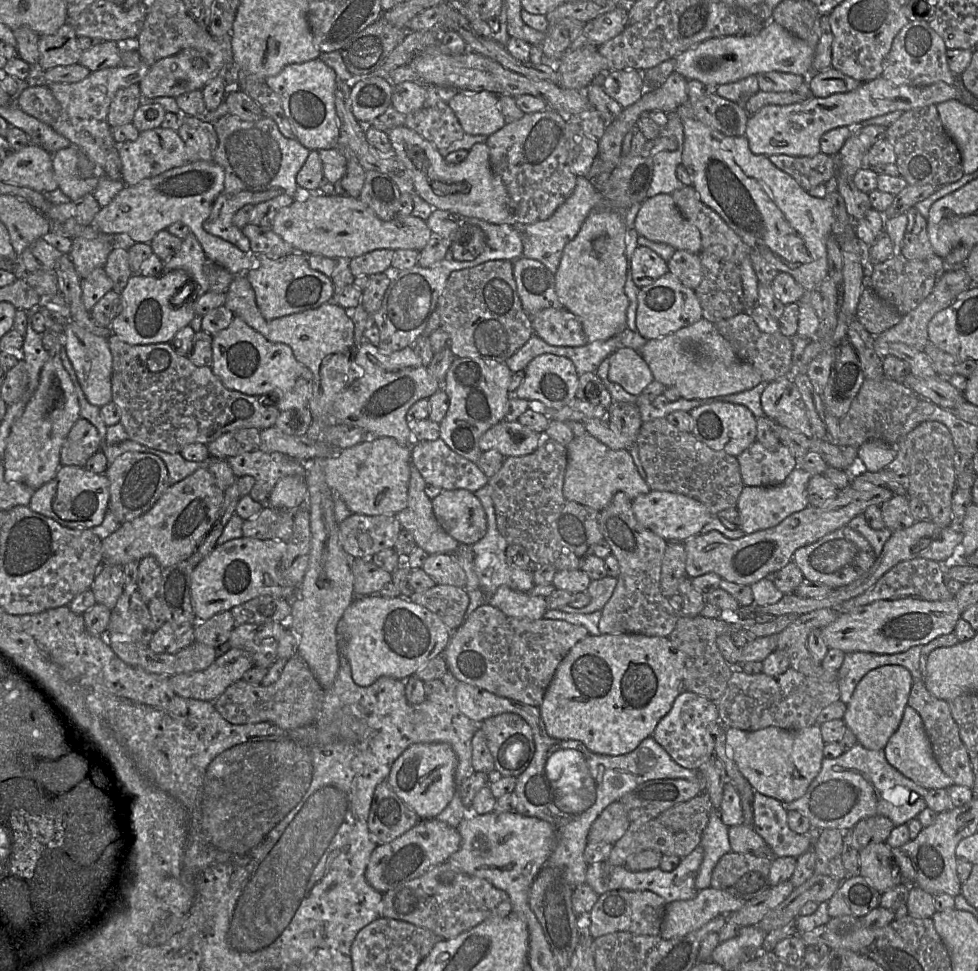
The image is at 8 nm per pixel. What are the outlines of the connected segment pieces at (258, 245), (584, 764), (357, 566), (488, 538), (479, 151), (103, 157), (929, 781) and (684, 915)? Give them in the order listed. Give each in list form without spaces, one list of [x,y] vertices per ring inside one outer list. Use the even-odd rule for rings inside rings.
[[[248,223],[241,231],[249,239],[254,254],[264,254],[271,259],[277,259],[295,252],[293,246],[285,242],[271,228]]]
[[[464,682],[456,687],[456,702],[459,710],[477,724],[502,714],[514,713],[521,716],[531,727],[535,743],[533,759],[526,770],[517,777],[514,794],[514,812],[544,820],[552,825],[556,833],[556,844],[545,865],[556,866],[563,872],[566,882],[575,889],[586,882],[588,864],[584,859],[588,834],[592,824],[610,804],[621,800],[640,784],[659,779],[698,780],[697,770],[689,770],[678,765],[669,754],[651,736],[644,739],[632,752],[621,756],[594,754],[577,740],[558,740],[548,735],[540,708],[500,697]]]
[[[371,558],[354,559],[351,571],[356,597],[378,594],[386,584],[392,581],[392,573],[377,566]]]
[[[487,484],[474,492],[483,505],[487,517],[487,532],[485,536],[472,545],[474,552],[474,568],[479,579],[480,589],[488,604],[496,590],[503,585],[520,592],[529,592],[534,586],[534,569],[512,568],[506,561],[506,548],[508,546],[504,537],[500,534],[497,526],[496,513],[491,497],[491,488]]]
[[[406,125],[395,127],[387,134],[394,154],[412,177],[416,193],[431,206],[492,224],[517,223],[509,208],[507,189],[491,168],[489,148],[485,142],[474,144],[462,162],[450,164],[431,142]]]
[[[141,60],[133,67],[119,65],[93,71],[76,83],[47,84],[61,106],[61,113],[52,124],[52,129],[87,156],[95,166],[94,176],[106,175],[111,180],[122,180],[122,162],[118,145],[113,138],[113,128],[108,123],[108,112],[117,91],[132,84],[139,84],[149,68]]]
[[[908,705],[905,707],[897,731],[889,738],[884,753],[891,766],[923,788],[941,789],[954,784],[953,780],[943,772],[933,755],[920,715]]]
[[[712,887],[699,890],[693,899],[667,904],[659,935],[666,940],[685,936],[719,915],[740,910],[746,902]]]

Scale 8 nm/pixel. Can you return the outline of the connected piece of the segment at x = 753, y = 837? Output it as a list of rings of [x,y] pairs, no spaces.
[[[744,824],[728,829],[729,843],[732,852],[751,854],[757,857],[774,857],[771,847],[758,835],[753,827]]]

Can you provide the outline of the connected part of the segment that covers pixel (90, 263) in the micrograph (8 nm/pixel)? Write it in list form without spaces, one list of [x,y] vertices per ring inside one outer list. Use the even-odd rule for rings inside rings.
[[[102,234],[95,239],[72,239],[72,248],[68,255],[81,278],[87,277],[96,268],[105,266],[114,249],[113,238],[116,235]]]

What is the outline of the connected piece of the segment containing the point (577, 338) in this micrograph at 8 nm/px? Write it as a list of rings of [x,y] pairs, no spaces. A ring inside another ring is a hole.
[[[547,308],[530,317],[533,333],[552,346],[588,344],[581,321],[566,308]]]

